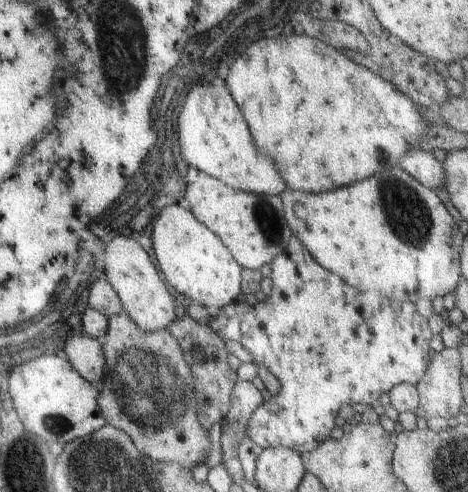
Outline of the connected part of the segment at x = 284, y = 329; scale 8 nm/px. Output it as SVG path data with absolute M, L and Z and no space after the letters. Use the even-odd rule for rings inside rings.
M293 234L285 250L281 255L273 258L269 266L271 267L271 274L268 276L269 280L271 280L271 292L269 292L265 300L253 304L252 307L247 306L245 301L235 300L219 310L211 311L212 318L210 318L208 324L213 329L213 332L216 332L223 340L236 340L239 342L241 348L245 348L245 352L248 352L249 356L251 356L253 364L264 366L279 381L279 392L273 396L266 394L265 400L248 416L246 438L251 439L262 449L267 447L285 447L295 453L300 453L301 451L313 450L328 437L329 430L334 426L333 420L337 416L337 410L343 404L371 404L379 398L381 392L387 393L396 384L409 383L414 385L421 378L425 368L427 368L428 360L430 359L427 357L427 352L429 352L428 341L432 334L429 331L429 327L427 327L427 319L417 313L414 303L377 296L377 293L373 291L358 291L355 287L345 284L336 274L319 266L313 260L311 254L307 252L307 247L302 245Z

